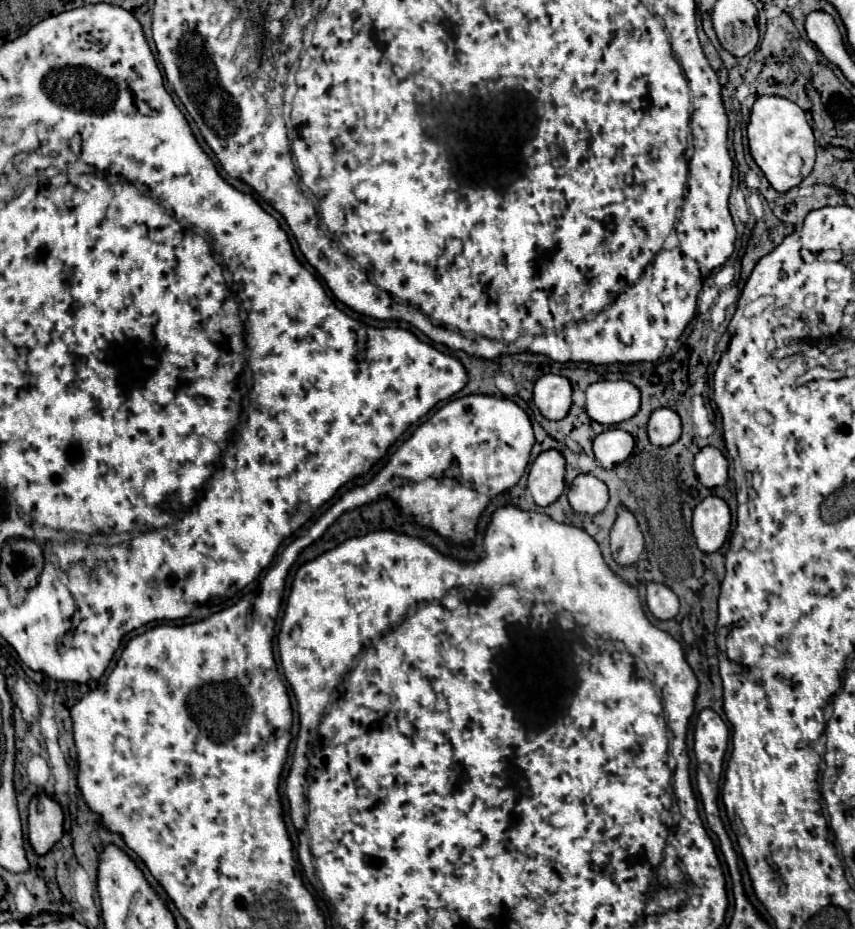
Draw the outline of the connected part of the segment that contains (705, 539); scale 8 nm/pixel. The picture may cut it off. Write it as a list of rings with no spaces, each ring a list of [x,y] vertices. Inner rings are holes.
[[[716,495],[706,497],[694,509],[694,519],[692,519],[692,531],[698,547],[704,553],[718,551],[728,537],[730,523],[732,517],[730,517],[728,503]]]

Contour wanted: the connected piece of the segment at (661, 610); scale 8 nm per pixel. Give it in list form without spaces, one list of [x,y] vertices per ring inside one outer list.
[[[648,583],[646,605],[658,619],[672,619],[678,615],[680,609],[676,593],[662,583]]]

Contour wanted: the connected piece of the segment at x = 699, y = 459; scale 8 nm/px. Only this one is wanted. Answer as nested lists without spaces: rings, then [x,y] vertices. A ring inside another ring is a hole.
[[[704,447],[694,461],[700,483],[708,489],[724,485],[728,481],[728,461],[716,447]]]

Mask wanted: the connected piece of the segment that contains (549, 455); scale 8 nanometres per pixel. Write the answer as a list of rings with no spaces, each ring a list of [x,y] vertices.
[[[548,449],[536,457],[528,473],[528,491],[532,493],[536,505],[546,507],[562,495],[564,473],[566,473],[566,459],[560,451]]]

